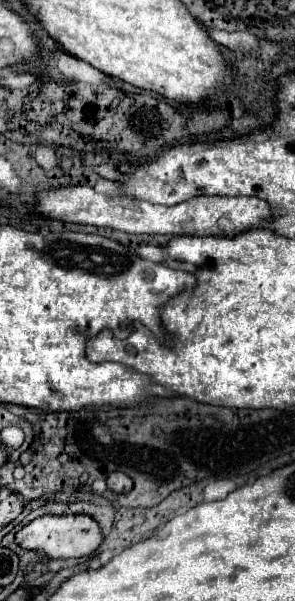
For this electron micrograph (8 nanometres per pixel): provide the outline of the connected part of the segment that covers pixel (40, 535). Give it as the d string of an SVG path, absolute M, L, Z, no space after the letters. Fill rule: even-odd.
M42 515L16 533L16 543L28 551L40 551L50 559L88 557L104 541L100 525L88 515Z

